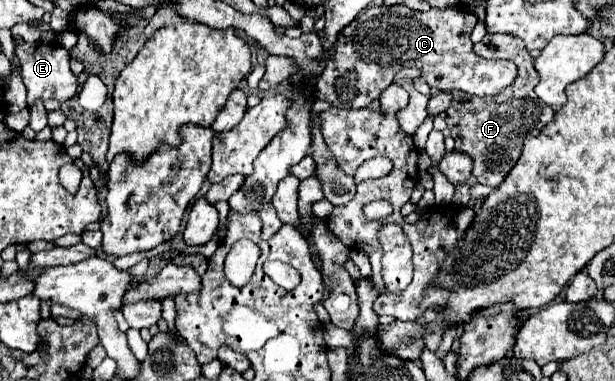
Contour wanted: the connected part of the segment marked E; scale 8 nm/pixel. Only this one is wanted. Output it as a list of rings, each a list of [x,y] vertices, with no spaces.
[[[36,40],[32,44],[20,42],[16,46],[16,56],[22,62],[22,80],[28,90],[28,102],[46,100],[46,98],[56,98],[60,102],[66,102],[76,94],[78,80],[70,70],[68,50],[64,50],[60,44],[44,42],[44,40]]]

